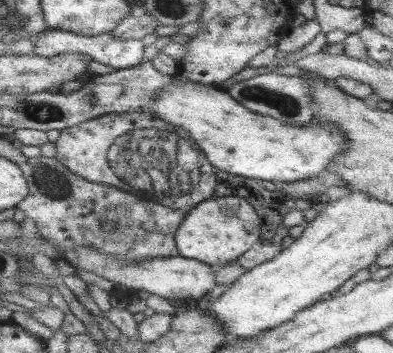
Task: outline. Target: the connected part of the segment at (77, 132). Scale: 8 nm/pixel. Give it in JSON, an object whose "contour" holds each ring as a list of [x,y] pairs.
{"contour":[[[129,111],[128,113],[110,113],[102,115],[89,122],[69,127],[62,131],[61,137],[55,143],[58,149],[57,159],[64,163],[72,172],[95,183],[112,184],[126,192],[132,192],[132,187],[116,177],[116,171],[110,165],[108,159],[108,151],[112,149],[112,145],[116,143],[118,137],[136,131],[136,129],[146,129],[152,127],[152,119],[150,113],[146,111]]]}

